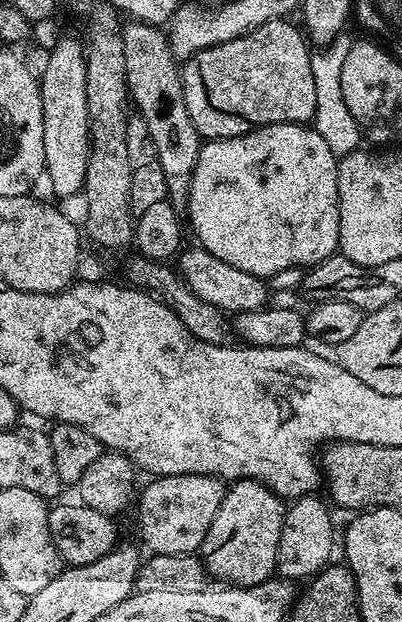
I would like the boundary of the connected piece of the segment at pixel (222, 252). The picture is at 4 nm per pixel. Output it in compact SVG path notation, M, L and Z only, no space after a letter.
M266 123L253 126L245 135L209 139L194 165L186 223L192 226L199 246L242 273L269 277L291 267L311 269L337 254L340 246L338 156L315 126L303 123Z

